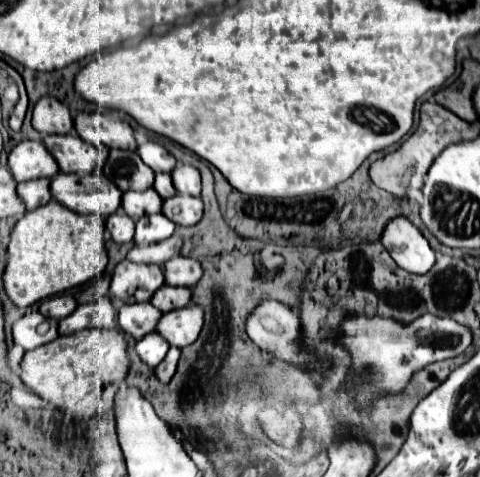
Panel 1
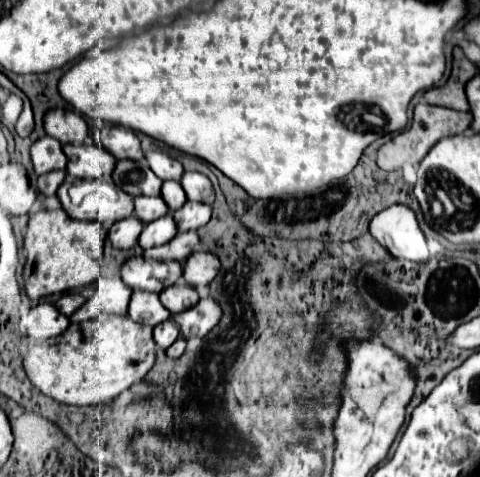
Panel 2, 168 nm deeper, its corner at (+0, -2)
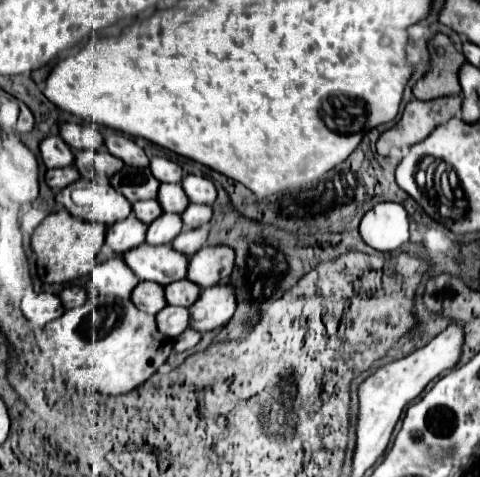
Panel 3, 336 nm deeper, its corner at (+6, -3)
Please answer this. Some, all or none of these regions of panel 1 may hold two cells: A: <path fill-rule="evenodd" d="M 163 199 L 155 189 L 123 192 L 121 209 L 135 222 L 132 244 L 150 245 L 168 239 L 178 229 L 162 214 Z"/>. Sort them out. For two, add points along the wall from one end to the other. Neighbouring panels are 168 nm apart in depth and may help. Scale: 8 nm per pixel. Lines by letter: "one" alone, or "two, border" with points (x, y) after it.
A: two, border (161, 212), (144, 214), (134, 221)

